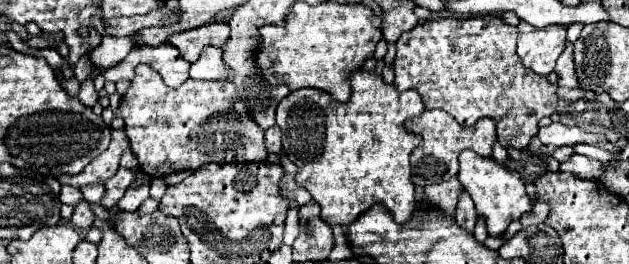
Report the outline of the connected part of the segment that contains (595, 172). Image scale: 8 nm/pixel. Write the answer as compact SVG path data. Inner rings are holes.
M575 154L567 162L563 162L561 172L569 172L569 174L581 178L581 180L593 180L593 182L597 182L603 174L601 164L597 160L589 160L589 158L579 156L579 154Z

